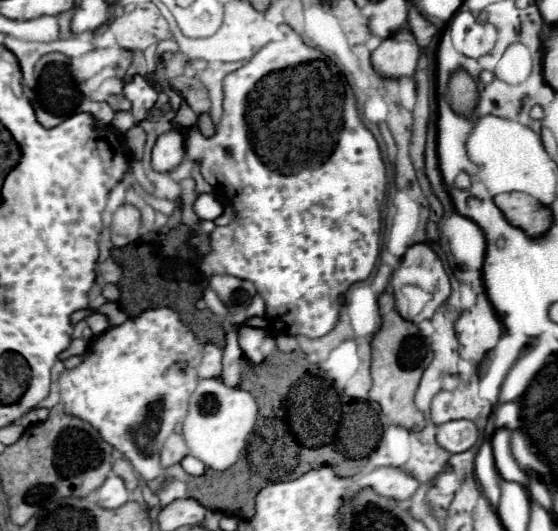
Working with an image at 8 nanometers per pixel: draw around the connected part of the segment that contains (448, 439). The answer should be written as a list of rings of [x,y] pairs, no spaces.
[[[448,421],[438,425],[436,441],[440,447],[444,447],[450,453],[462,453],[468,451],[478,439],[478,429],[472,421]]]

